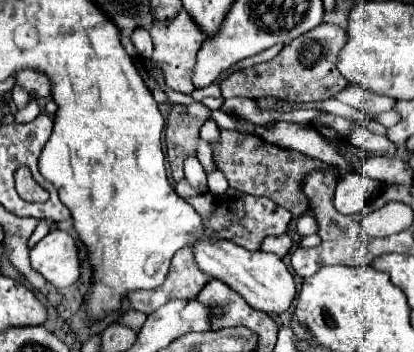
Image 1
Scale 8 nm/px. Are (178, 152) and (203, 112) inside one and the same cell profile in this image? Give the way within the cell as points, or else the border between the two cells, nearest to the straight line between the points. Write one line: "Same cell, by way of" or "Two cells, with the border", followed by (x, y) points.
Same cell, by way of (188, 146)

